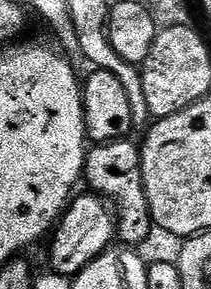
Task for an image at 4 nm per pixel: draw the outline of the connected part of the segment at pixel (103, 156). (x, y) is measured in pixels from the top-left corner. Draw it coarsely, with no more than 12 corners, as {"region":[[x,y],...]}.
{"region":[[134,139],[94,145],[84,181],[116,210],[116,237],[141,246],[151,227]]}

